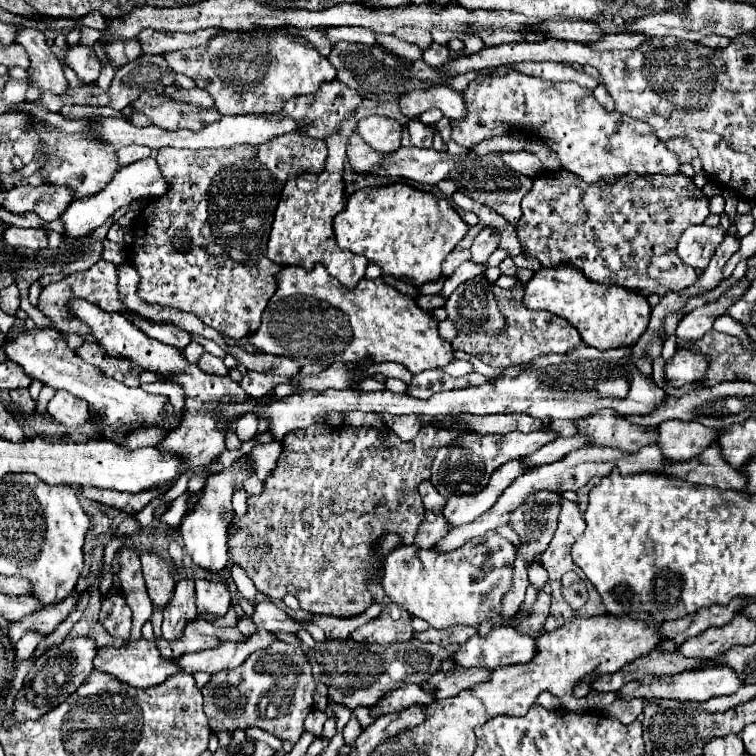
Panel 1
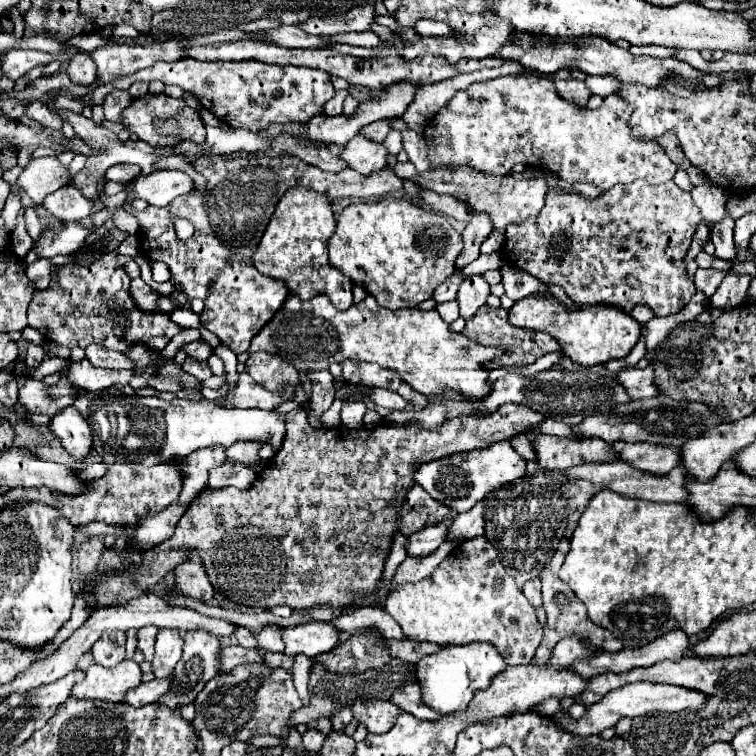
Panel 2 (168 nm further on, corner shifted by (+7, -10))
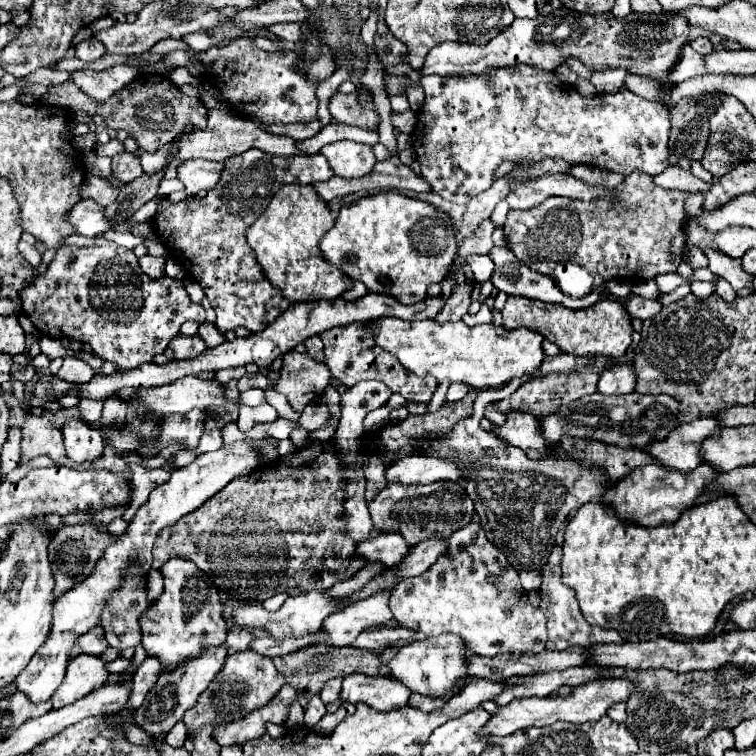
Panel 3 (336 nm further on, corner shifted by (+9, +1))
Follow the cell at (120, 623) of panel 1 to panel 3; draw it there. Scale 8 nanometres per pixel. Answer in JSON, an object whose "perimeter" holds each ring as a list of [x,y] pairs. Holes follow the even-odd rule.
{"perimeter":[[[96,627],[96,629],[94,629],[92,633],[88,633],[84,639],[78,637],[76,645],[82,649],[82,653],[86,653],[86,655],[96,655],[96,657],[100,657],[100,655],[108,649],[108,643],[106,643],[100,627]]]}

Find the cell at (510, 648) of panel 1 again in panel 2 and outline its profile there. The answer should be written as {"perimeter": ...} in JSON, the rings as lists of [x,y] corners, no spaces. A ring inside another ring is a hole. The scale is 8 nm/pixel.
{"perimeter":[[[462,644],[442,648],[438,654],[432,656],[424,656],[416,664],[416,674],[420,680],[424,702],[430,708],[436,708],[440,714],[452,714],[464,710],[474,692],[488,688],[492,678],[498,672],[506,670],[506,666],[506,660],[498,656],[498,650],[492,644]]]}

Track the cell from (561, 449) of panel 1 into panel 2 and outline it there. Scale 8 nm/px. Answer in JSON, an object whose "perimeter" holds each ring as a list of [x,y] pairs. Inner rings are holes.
{"perimeter":[[[488,500],[478,502],[470,512],[462,512],[454,518],[446,540],[470,540],[476,536],[484,536],[484,514],[488,510]]]}

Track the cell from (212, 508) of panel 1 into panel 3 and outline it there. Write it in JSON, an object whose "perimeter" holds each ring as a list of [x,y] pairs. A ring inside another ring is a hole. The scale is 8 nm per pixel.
{"perimeter":[[[170,559],[162,567],[164,593],[140,615],[142,647],[148,657],[160,657],[160,673],[176,669],[188,657],[198,657],[208,645],[220,647],[226,641],[228,625],[214,583],[204,577],[192,561]]]}

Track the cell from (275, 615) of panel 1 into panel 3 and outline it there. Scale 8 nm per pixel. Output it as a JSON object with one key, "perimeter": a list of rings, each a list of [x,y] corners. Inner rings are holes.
{"perimeter":[[[376,593],[374,597],[358,601],[356,605],[348,605],[340,613],[332,613],[322,625],[322,631],[330,635],[330,645],[346,647],[364,629],[388,625],[392,619],[392,613],[388,609],[388,597],[390,593]]]}

